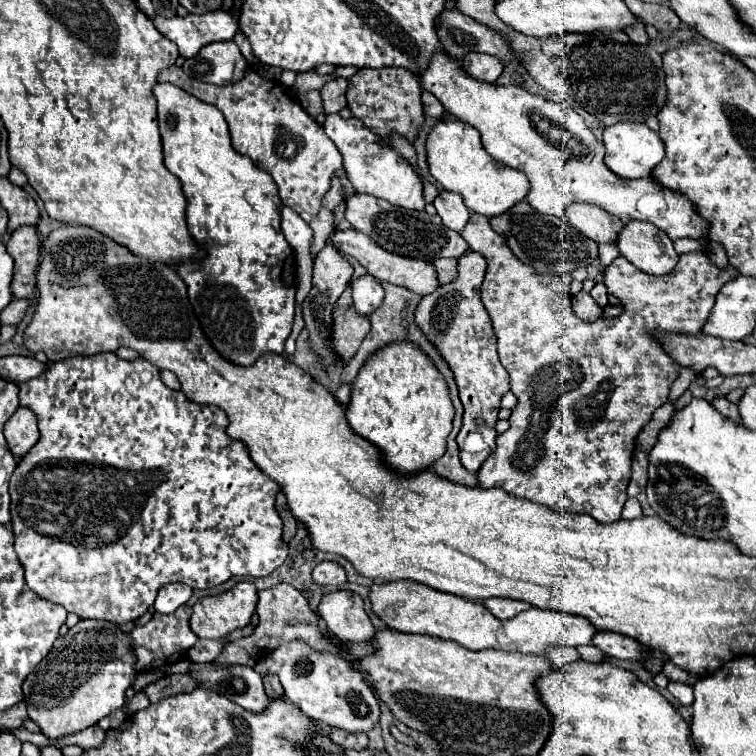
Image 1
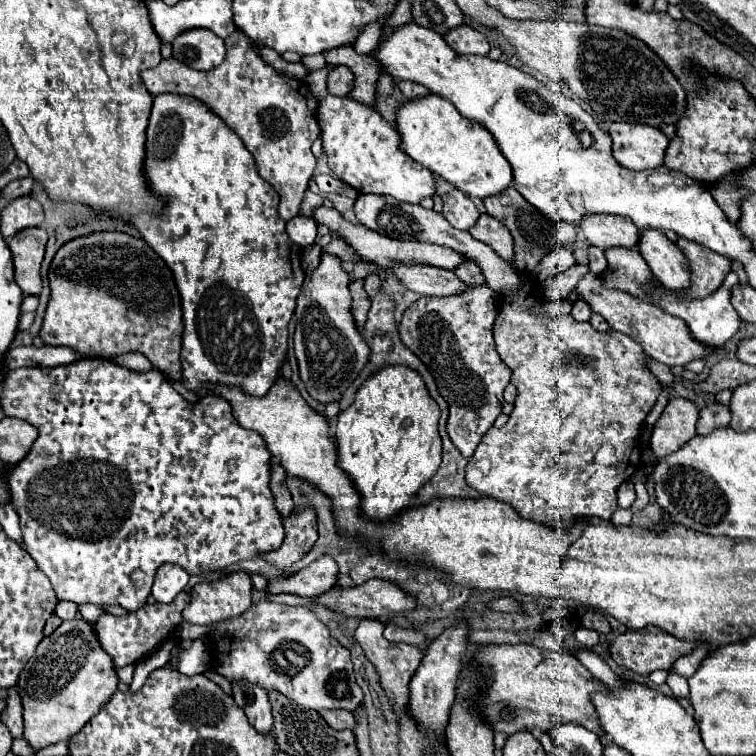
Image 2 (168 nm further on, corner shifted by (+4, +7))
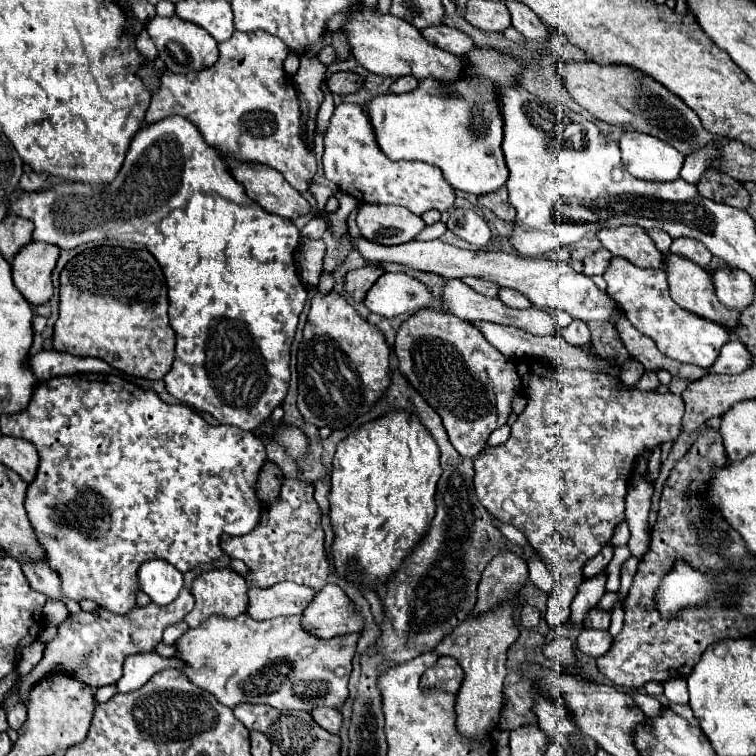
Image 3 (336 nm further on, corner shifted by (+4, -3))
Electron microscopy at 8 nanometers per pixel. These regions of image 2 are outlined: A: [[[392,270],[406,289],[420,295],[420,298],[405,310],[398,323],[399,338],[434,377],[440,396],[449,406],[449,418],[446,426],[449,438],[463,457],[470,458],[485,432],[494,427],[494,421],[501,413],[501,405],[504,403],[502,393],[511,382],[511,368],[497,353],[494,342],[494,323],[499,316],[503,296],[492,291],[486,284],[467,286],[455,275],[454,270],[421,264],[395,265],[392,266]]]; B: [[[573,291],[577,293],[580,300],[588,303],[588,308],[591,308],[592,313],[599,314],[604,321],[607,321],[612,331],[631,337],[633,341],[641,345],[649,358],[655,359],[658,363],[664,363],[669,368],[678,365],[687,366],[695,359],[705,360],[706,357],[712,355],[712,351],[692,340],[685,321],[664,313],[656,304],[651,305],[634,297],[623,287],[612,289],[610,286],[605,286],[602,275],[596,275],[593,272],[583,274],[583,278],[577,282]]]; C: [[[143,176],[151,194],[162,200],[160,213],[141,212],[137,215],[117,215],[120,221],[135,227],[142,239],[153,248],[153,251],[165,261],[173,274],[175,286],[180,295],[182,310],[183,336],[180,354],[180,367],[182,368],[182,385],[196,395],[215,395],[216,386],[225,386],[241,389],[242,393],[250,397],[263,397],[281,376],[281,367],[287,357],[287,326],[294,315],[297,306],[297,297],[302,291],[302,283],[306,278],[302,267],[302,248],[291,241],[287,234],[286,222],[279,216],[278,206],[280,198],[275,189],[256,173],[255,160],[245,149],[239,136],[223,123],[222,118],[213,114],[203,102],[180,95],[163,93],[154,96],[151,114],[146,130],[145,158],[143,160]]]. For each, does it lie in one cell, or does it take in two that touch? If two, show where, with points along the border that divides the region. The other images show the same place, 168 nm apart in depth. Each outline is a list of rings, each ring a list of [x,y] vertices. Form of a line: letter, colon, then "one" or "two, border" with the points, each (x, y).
A: two, border (467, 286), (455, 295), (420, 296)
B: one
C: one

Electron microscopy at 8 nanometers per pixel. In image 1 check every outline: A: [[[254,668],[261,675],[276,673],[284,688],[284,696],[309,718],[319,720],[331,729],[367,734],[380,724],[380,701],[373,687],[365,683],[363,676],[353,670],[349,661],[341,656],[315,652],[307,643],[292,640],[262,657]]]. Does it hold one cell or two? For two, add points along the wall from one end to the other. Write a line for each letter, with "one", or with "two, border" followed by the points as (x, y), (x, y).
A: one

